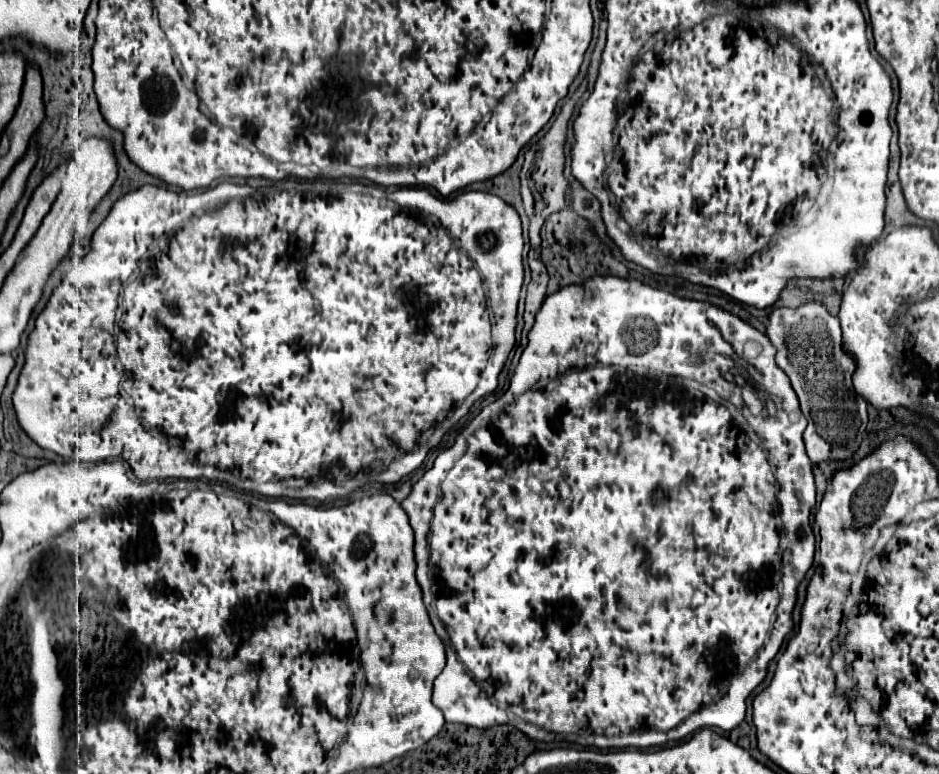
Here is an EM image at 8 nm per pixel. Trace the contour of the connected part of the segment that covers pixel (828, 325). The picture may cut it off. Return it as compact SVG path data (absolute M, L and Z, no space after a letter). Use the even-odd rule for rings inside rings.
M804 303L798 309L776 307L768 317L768 337L776 347L776 363L788 375L808 419L804 431L806 451L812 463L826 459L844 461L860 447L868 423L868 403L854 391L854 357L842 351L840 321L822 303Z

